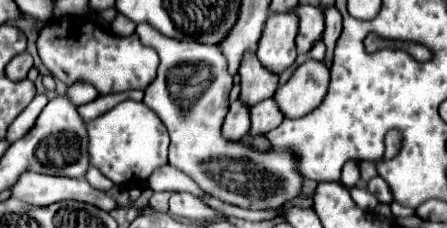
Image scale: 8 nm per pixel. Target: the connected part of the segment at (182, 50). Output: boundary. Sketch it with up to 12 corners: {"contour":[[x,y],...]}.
{"contour":[[136,34],[160,56],[144,104],[170,166],[246,210],[296,198],[290,152],[254,152],[220,126],[232,76],[210,44]]}

